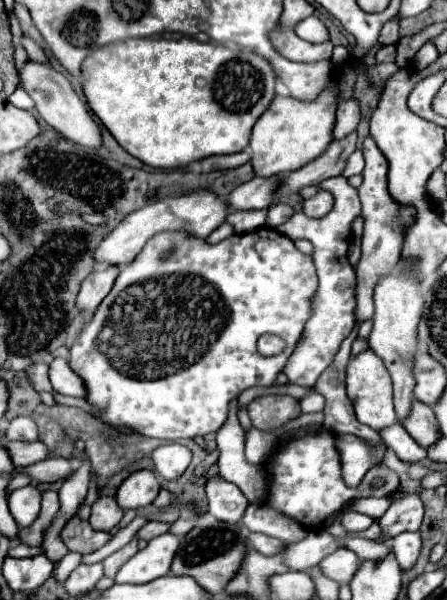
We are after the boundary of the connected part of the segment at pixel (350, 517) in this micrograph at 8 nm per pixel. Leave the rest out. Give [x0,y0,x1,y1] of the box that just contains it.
[341,512,373,532]

